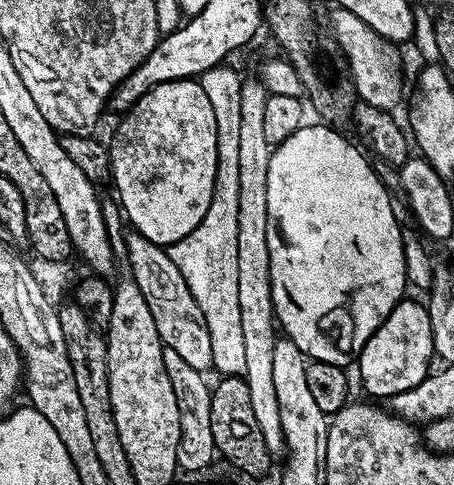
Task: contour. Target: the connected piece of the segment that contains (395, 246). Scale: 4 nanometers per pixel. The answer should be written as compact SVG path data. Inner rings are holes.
M304 126L300 130L296 130L296 134L292 134L292 138L288 138L283 144L277 145L270 153L270 165L268 166L268 258L270 259L270 273L272 274L272 302L274 303L274 319L284 331L285 339L291 340L292 343L298 347L303 354L303 357L310 360L319 360L320 362L332 362L333 364L340 364L343 366L349 365L355 359L365 343L372 338L373 332L381 325L382 322L389 316L389 312L404 299L402 291L408 288L408 281L406 278L406 267L404 266L404 244L402 243L403 229L398 228L399 217L392 210L390 205L390 194L387 192L386 187L380 182L380 178L374 172L374 165L368 159L362 157L363 149L357 143L349 144L344 137L341 136L341 131L335 130L330 126L317 126L318 128L310 128Z

